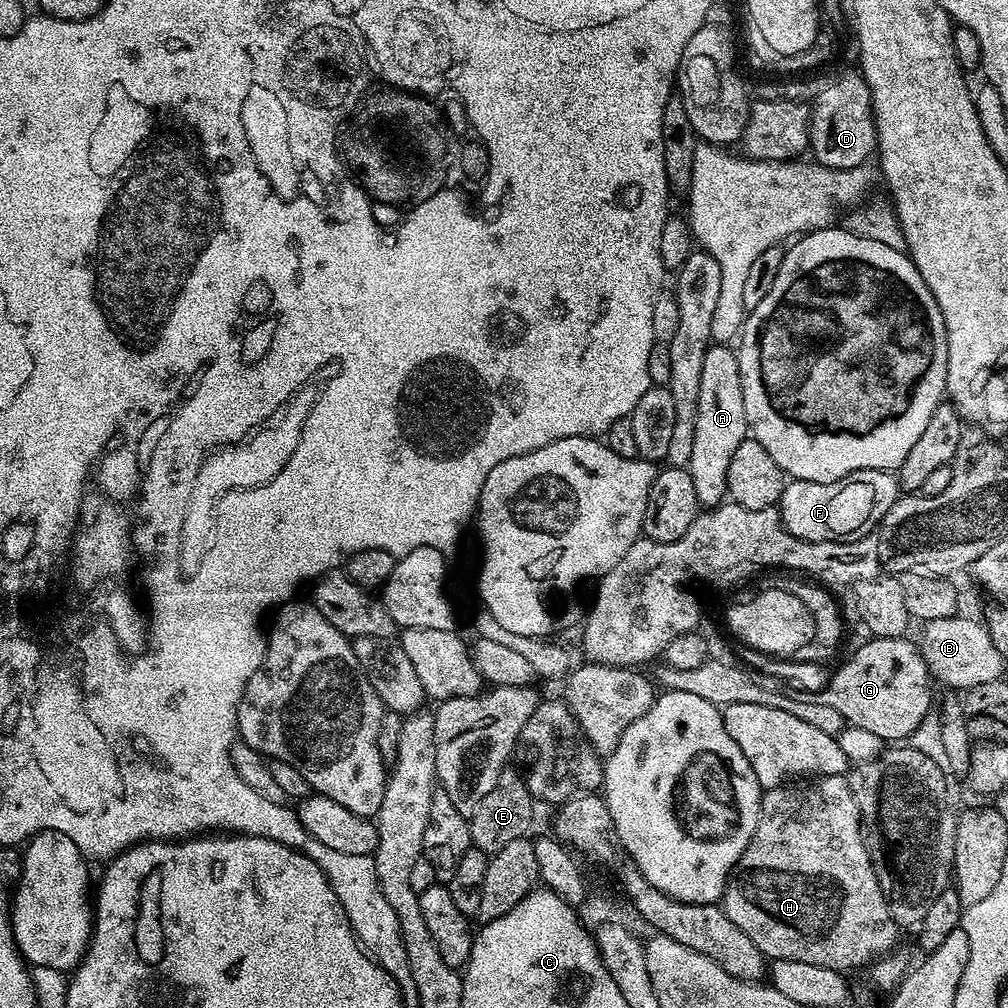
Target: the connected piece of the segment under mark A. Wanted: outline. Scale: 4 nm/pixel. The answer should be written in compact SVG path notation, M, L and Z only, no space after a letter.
M713 343L702 358L702 383L698 386L698 418L694 422L694 450L690 450L688 473L694 482L694 494L705 509L725 503L728 494L728 467L734 450L749 439L748 415L740 363L731 347Z

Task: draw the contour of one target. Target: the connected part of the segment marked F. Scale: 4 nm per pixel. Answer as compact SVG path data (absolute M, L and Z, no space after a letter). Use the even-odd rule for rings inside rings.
M867 468L825 484L789 479L784 485L784 493L780 495L778 507L784 529L800 540L846 542L862 538L876 529L897 498L897 477L882 468Z

